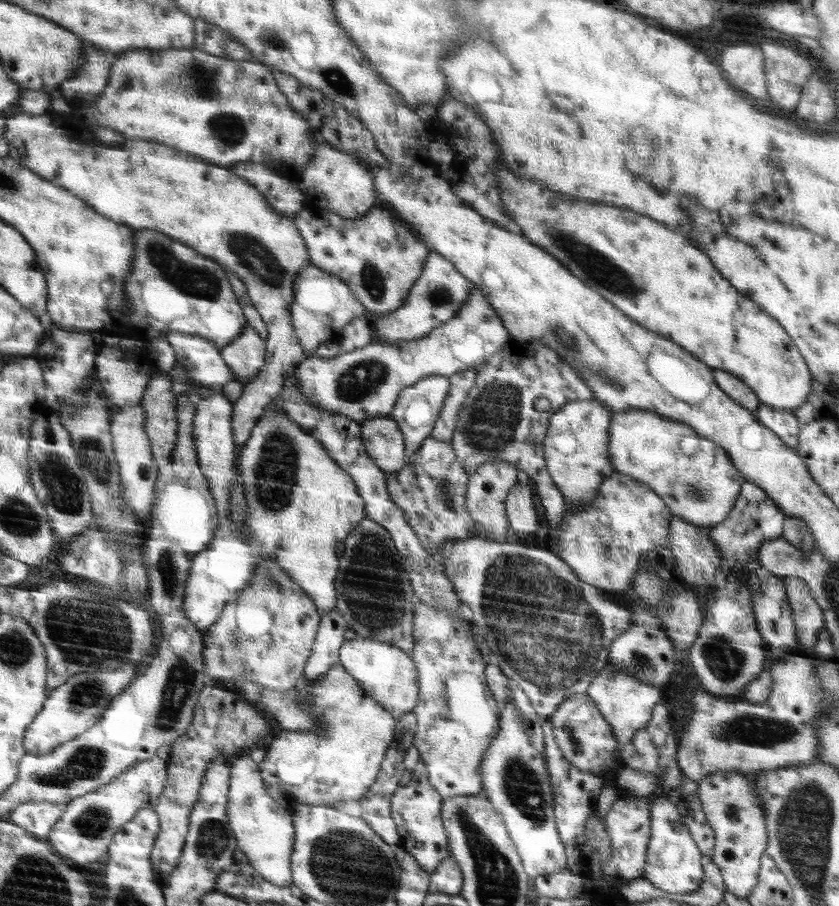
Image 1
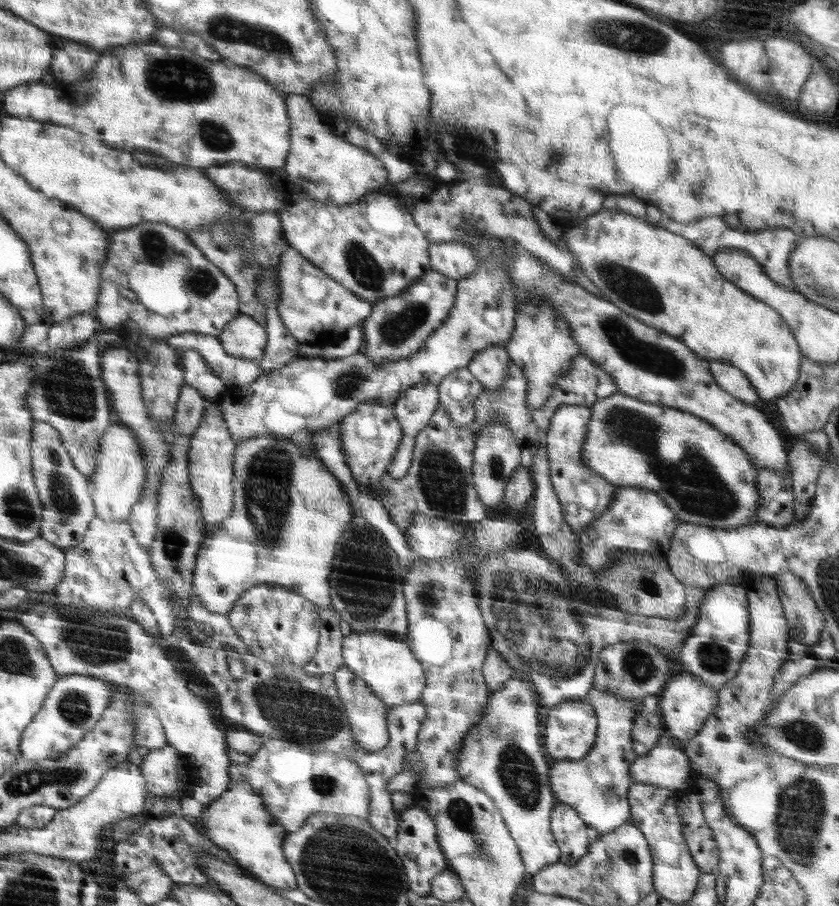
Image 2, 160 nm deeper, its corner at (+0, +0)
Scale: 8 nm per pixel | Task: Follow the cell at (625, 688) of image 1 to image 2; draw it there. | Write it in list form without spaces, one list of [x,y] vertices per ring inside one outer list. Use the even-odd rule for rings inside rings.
[[[592,687],[587,701],[596,706],[600,714],[600,738],[596,738],[596,750],[588,758],[576,761],[556,760],[552,764],[552,791],[560,803],[571,806],[587,823],[592,834],[606,834],[631,820],[628,790],[631,786],[630,765],[637,758],[632,750],[632,728],[642,701],[617,698],[607,690]],[[588,768],[588,770],[586,770]],[[598,770],[598,772],[594,772]]]

